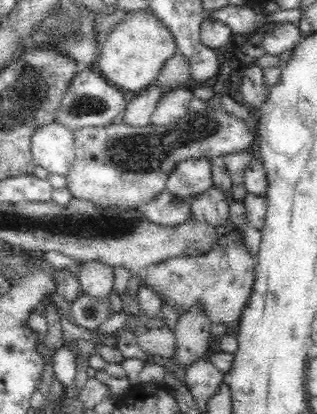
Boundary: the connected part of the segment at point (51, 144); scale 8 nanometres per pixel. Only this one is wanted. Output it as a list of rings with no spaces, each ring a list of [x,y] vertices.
[[[55,121],[36,129],[31,150],[37,165],[59,176],[66,177],[76,161],[73,131]]]

